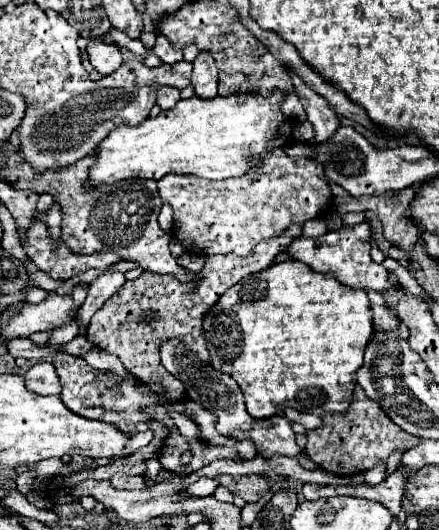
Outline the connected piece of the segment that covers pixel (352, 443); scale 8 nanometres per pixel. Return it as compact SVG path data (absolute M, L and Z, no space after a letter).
M357 385L353 391L353 401L347 411L323 415L323 425L307 431L307 445L305 453L325 471L335 475L355 475L367 469L373 469L379 463L387 463L389 455L397 449L409 451L411 447L419 445L423 439L403 431L395 425L383 409L371 401L365 391Z

